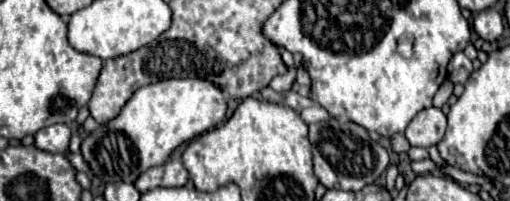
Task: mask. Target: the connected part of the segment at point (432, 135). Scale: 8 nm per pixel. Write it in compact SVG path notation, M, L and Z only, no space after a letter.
M424 108L406 128L406 138L412 146L430 148L442 140L446 132L446 114L440 108Z

